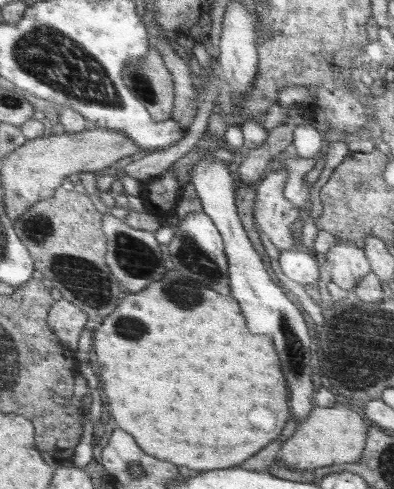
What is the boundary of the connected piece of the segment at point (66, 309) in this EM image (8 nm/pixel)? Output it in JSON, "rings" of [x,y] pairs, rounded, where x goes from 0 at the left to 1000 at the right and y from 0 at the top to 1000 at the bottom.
{"rings":[[[155,609],[127,628],[119,658],[135,671],[155,701],[185,718],[195,716],[201,685],[226,656],[226,646],[208,630],[190,628],[178,613]]]}

